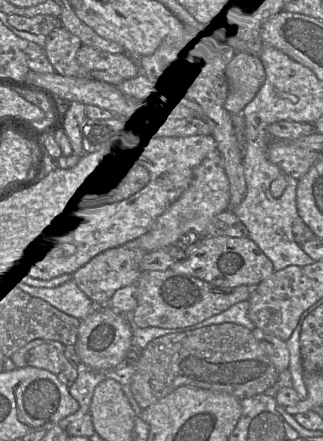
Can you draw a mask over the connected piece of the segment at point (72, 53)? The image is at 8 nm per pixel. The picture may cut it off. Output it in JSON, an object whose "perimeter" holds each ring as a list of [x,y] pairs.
{"perimeter":[[[65,27],[52,30],[47,36],[44,53],[56,73],[77,78],[91,78],[90,72],[77,61],[81,40]]]}

